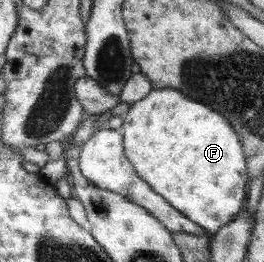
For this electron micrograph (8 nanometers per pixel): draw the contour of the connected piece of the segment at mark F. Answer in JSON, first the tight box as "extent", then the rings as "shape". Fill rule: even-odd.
{"extent":[121,89,247,234],"shape":[[[152,89],[145,98],[131,104],[121,132],[125,136],[125,155],[139,175],[143,175],[142,178],[147,179],[146,182],[151,183],[159,195],[171,199],[171,207],[183,212],[203,229],[213,234],[241,213],[247,199],[247,159],[239,135],[221,113],[205,103],[185,97],[181,91]]]}

